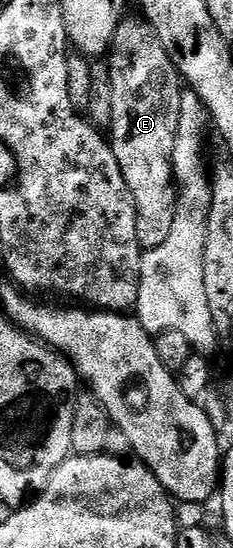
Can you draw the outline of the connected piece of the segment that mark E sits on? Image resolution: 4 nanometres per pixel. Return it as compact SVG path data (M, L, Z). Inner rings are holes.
M126 16L119 21L110 41L108 65L112 88L112 116L108 127L108 141L120 164L124 184L128 184L128 192L132 192L132 200L136 204L136 240L143 251L147 251L164 244L164 239L172 228L174 205L178 202L170 154L176 144L180 100L184 93L184 86L168 52L164 52L164 44L160 44L160 36L156 36L149 22L141 16L135 18Z

